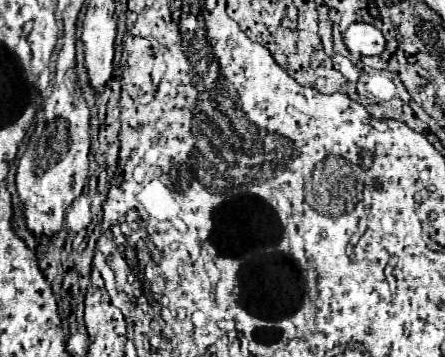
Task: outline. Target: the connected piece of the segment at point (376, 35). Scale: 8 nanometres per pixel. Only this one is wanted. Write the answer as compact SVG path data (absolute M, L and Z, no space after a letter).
M353 23L347 27L345 45L349 47L351 53L361 53L361 55L381 55L385 49L385 37L383 33L369 25L369 23Z

